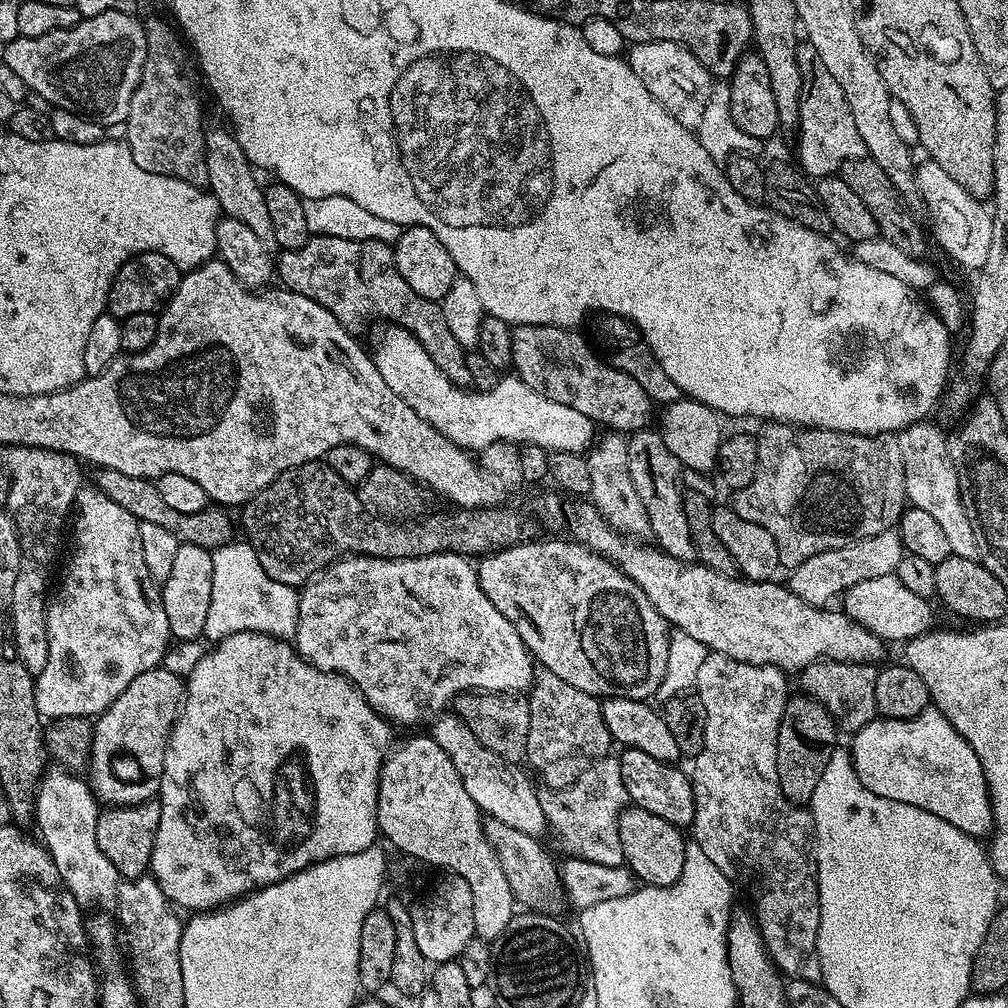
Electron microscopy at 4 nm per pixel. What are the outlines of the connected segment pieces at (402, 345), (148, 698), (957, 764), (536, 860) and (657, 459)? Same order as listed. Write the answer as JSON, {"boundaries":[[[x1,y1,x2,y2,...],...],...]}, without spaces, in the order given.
{"boundaries":[[[395,326,381,328,384,329,376,340,376,349,373,347,370,355,378,366,378,374,382,374,382,382,386,382,414,414,430,422,438,434,450,438,459,448,479,454,490,443,505,440,517,446,542,446,549,452,583,453,593,443,594,422,586,418,586,414,578,414,578,410,570,410,570,406,562,406,562,402,538,394,515,375,508,374,505,380,504,377,497,379,490,390,477,392,446,378,414,334]],[[163,666,138,674,118,698,95,717,86,757,87,783,104,806,141,804,160,791,164,748,172,721,180,710,185,681]],[[930,706,922,710,922,714,905,720,871,720,857,730,851,739,852,765,858,782,862,782,866,790,882,798,906,802,908,806,918,806,930,814,938,814,938,818,950,822,950,826,958,826,958,830,962,830,967,836,984,838,991,833,992,804,988,800,988,787,984,771,978,762,978,754,970,750,970,742,966,742,966,738,962,738,962,734,954,730,951,722,936,707]],[[491,818,484,820,484,833,502,866,502,874,506,874,506,882,510,882,512,897,528,910,552,910,556,899,561,899,562,885,557,861,548,857,541,841,530,834,522,834,522,830,514,830,514,826,506,826]],[[645,430,634,432,627,437,629,452,629,470,634,490,646,506,646,518,650,522,650,534,655,547,679,560,691,561,696,554,696,544,686,522,684,510,684,492,680,488,681,464,666,448,659,431]]]}

